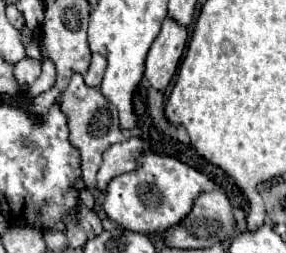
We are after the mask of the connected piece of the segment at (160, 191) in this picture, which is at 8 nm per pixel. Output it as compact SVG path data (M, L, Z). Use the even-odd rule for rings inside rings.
M149 153L141 157L139 169L123 173L109 183L105 191L103 209L107 217L111 221L117 221L119 227L123 229L131 229L143 235L159 235L175 227L175 223L181 223L189 215L195 199L203 191L215 191L215 189L219 189L219 185L205 173L185 165L175 157Z

